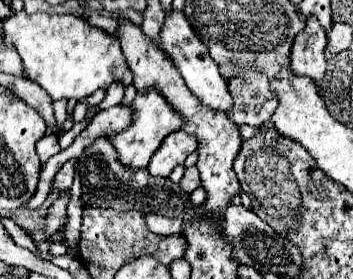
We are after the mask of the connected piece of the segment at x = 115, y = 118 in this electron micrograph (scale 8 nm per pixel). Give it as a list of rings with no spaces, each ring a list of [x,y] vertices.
[[[114,105],[110,109],[102,109],[96,113],[96,117],[92,119],[92,123],[74,139],[74,143],[66,149],[62,149],[60,153],[56,153],[44,167],[42,167],[42,177],[38,181],[36,193],[32,195],[32,199],[28,201],[30,209],[36,209],[42,205],[42,201],[46,199],[46,195],[50,193],[52,187],[52,179],[56,175],[56,171],[70,159],[76,159],[82,155],[82,151],[98,137],[112,137],[120,131],[126,129],[128,123],[134,121],[134,109],[130,105]]]

